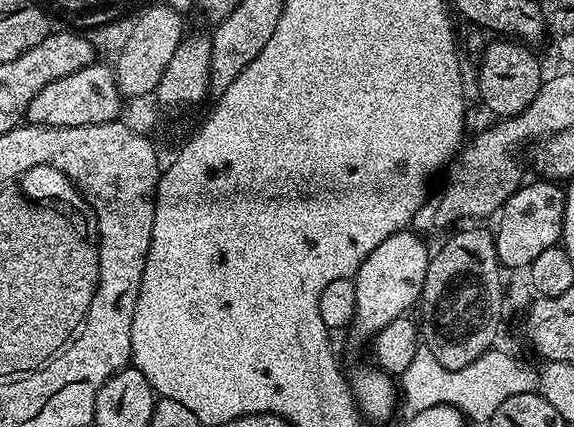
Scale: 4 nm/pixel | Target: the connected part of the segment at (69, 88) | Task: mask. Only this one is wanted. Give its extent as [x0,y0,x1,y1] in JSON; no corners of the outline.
[26,64,122,128]

